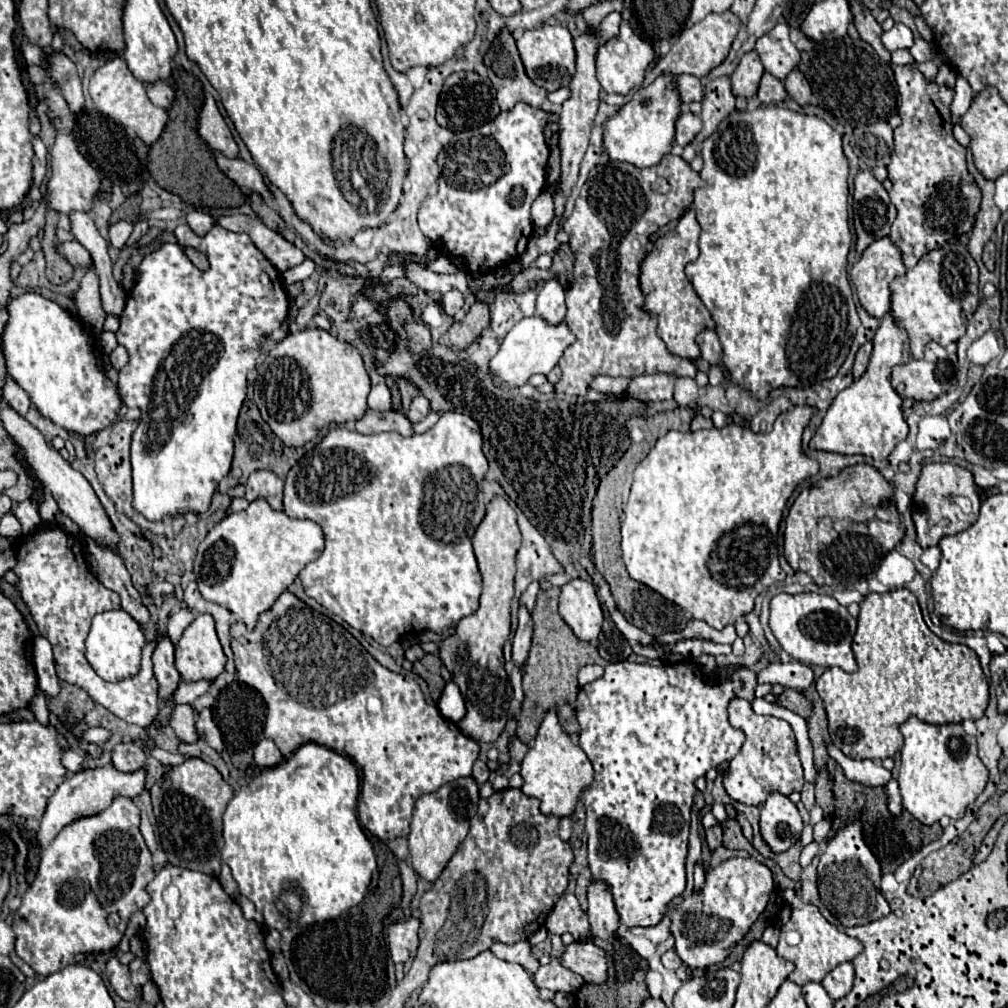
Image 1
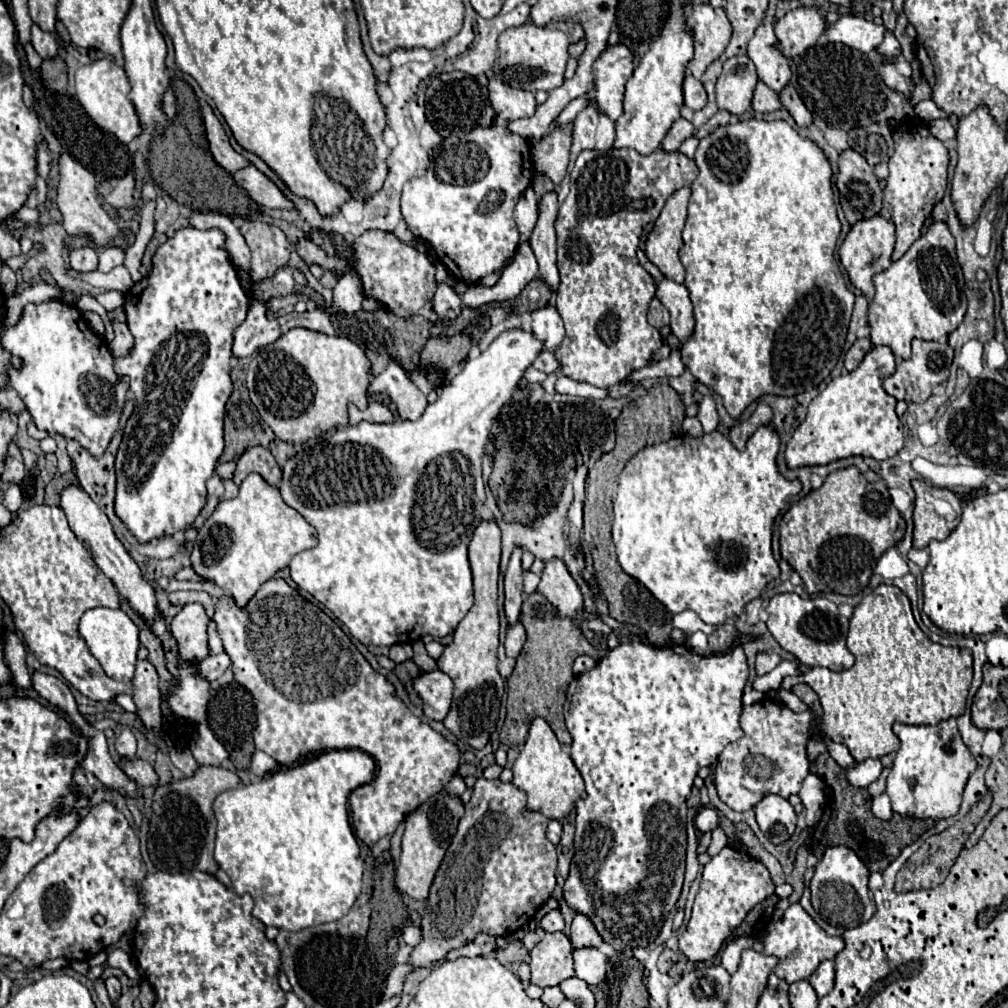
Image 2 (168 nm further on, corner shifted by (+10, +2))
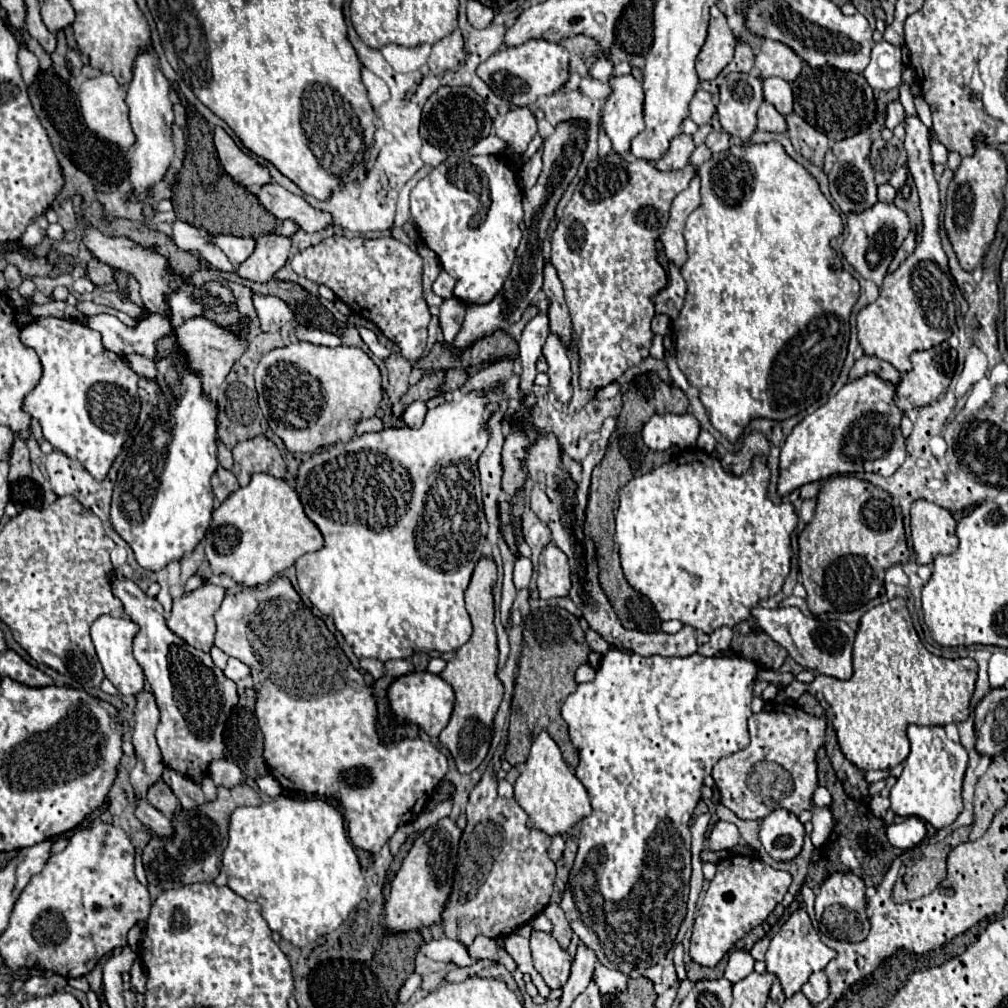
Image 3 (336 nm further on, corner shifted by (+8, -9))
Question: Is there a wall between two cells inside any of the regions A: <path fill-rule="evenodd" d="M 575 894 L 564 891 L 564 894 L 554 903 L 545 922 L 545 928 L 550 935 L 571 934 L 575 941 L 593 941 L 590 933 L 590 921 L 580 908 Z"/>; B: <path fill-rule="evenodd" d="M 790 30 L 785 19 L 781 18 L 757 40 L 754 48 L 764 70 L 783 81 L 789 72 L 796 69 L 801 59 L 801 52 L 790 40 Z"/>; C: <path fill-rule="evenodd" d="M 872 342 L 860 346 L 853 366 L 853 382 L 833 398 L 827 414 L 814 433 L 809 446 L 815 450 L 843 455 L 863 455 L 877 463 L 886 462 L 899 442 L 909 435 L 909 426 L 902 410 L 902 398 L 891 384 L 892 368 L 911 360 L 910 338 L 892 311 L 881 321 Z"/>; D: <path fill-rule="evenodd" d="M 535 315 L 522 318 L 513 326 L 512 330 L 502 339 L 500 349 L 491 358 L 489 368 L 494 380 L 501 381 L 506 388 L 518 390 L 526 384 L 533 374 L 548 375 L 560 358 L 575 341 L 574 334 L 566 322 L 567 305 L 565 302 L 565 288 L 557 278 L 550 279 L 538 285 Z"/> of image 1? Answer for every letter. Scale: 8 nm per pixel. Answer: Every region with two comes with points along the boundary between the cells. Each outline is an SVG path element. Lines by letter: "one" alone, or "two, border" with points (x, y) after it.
A: one
B: one
C: two, border (872, 342), (871, 353), (863, 374), (853, 379)
D: two, border (535, 315), (541, 315), (550, 322), (564, 319)

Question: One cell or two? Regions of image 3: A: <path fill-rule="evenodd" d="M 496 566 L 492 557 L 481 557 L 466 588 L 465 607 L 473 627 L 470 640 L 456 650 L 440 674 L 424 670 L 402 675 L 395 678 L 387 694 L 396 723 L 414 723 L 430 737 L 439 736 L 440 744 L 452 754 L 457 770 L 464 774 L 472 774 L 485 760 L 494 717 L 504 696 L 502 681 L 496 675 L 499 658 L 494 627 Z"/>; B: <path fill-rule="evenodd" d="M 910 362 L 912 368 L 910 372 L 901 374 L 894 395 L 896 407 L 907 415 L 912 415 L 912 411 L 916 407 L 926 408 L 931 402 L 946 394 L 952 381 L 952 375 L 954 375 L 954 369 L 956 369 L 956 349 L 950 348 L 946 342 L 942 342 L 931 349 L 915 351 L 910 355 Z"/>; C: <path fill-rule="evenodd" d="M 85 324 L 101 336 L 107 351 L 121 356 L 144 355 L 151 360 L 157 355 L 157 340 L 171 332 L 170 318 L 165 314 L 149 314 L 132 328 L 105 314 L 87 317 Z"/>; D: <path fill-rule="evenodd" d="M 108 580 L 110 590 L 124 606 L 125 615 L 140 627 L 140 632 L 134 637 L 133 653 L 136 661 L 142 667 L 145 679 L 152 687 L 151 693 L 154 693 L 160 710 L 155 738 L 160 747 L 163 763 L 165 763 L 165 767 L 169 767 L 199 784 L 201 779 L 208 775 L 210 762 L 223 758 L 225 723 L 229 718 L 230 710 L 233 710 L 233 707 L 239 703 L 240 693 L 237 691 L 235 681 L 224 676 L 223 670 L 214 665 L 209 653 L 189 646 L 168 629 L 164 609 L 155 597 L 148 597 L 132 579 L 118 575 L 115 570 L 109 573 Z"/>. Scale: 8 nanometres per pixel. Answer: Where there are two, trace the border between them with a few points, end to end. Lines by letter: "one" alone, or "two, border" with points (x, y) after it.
A: two, border (439, 676), (450, 685), (454, 693), (451, 715), (439, 736)
B: one
C: one
D: one

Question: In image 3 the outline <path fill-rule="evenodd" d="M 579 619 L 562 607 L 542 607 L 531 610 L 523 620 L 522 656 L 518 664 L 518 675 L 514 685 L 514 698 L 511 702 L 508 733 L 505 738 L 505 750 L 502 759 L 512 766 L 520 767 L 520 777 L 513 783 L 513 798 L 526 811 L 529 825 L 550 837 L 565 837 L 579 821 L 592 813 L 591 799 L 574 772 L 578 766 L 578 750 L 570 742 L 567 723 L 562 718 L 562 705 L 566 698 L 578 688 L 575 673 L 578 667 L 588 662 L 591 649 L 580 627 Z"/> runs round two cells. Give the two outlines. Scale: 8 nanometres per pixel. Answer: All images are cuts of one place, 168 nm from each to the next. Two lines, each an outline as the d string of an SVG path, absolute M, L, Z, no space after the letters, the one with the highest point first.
M542 607L531 610L523 620L522 656L518 664L518 675L511 702L508 733L502 759L512 766L522 766L526 762L531 741L546 730L557 743L564 761L570 768L578 766L578 750L570 742L567 723L562 718L562 705L566 698L578 688L575 673L578 667L588 662L591 649L580 627L579 619L562 607Z
M541 730L531 741L526 762L520 770L520 777L513 783L513 798L526 811L531 828L544 831L550 837L565 837L581 819L592 813L591 799L586 787L576 777L574 769L564 761L557 743L546 730Z

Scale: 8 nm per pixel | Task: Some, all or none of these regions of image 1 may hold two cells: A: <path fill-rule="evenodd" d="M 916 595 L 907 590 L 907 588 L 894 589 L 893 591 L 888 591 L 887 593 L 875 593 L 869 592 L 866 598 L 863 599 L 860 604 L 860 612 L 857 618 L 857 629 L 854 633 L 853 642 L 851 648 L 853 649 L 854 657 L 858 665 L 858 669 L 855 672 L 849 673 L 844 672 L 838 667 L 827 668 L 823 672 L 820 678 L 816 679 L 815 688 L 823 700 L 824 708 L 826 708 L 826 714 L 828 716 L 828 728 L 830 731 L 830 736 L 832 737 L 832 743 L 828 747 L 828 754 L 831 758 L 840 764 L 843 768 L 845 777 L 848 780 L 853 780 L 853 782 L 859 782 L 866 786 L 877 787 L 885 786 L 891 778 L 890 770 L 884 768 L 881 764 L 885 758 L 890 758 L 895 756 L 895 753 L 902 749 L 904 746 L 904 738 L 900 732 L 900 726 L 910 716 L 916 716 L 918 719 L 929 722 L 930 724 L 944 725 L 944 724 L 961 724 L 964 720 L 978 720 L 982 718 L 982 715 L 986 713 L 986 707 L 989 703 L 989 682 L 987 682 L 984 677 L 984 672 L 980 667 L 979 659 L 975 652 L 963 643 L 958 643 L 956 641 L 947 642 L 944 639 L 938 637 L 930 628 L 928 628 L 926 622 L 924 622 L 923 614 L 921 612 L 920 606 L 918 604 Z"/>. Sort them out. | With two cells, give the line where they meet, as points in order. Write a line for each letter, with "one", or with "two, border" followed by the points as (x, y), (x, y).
A: two, border (831, 745), (835, 745), (845, 755), (854, 759), (880, 761)

